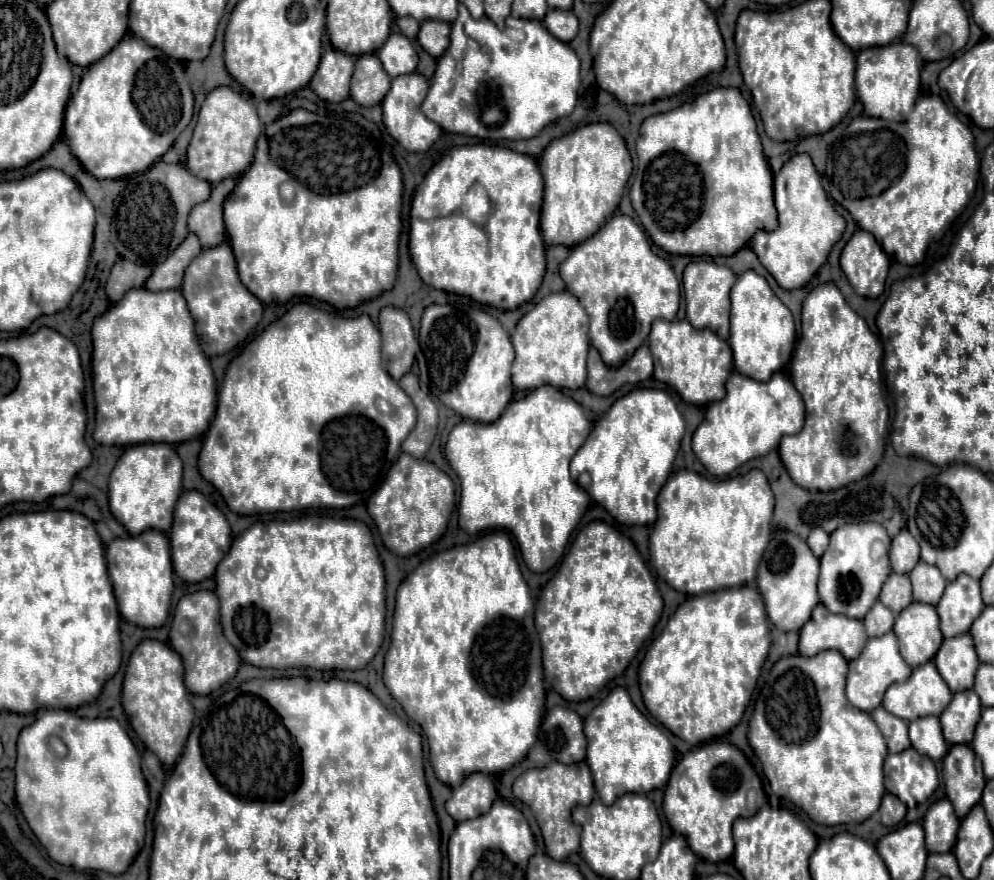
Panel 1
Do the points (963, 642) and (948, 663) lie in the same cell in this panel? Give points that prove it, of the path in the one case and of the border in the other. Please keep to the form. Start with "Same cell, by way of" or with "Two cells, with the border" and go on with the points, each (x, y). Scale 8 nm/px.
Same cell, by way of (959, 653)

